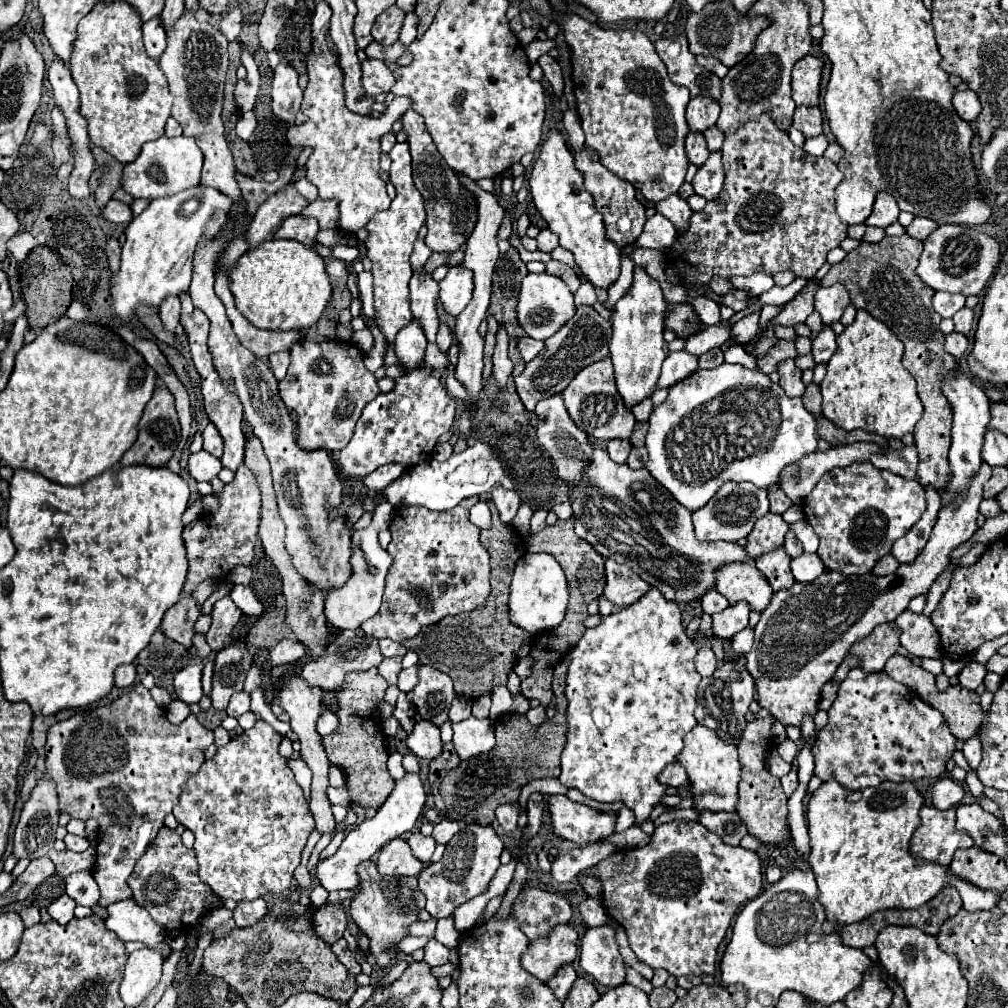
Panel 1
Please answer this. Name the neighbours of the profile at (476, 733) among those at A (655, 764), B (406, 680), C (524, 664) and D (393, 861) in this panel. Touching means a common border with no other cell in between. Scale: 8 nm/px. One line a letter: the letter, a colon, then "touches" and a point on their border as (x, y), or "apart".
A: apart
B: apart
C: apart
D: apart

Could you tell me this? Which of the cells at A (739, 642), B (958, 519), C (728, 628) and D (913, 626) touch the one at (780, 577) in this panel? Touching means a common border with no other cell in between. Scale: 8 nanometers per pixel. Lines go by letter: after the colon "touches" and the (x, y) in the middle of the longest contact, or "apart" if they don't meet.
A: apart
B: touches (785, 589)
C: apart
D: apart

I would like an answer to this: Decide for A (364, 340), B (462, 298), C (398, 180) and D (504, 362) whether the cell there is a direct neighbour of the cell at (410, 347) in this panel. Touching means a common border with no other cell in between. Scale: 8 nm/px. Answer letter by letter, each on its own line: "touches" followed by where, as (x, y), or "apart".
A: apart
B: apart
C: touches (401, 328)
D: apart

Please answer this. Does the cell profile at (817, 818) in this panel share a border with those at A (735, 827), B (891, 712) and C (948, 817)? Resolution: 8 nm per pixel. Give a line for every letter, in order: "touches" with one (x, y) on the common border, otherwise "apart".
A: apart
B: touches (892, 781)
C: touches (910, 842)

